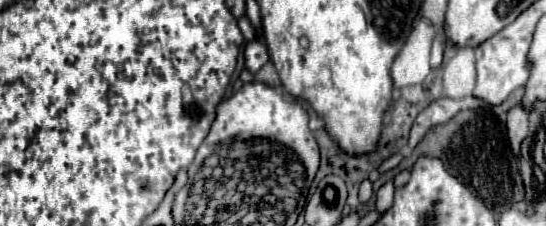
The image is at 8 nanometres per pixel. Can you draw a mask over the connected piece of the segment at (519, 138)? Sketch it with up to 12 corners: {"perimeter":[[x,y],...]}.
{"perimeter":[[517,104],[507,116],[507,136],[515,158],[529,134],[527,112]]}

